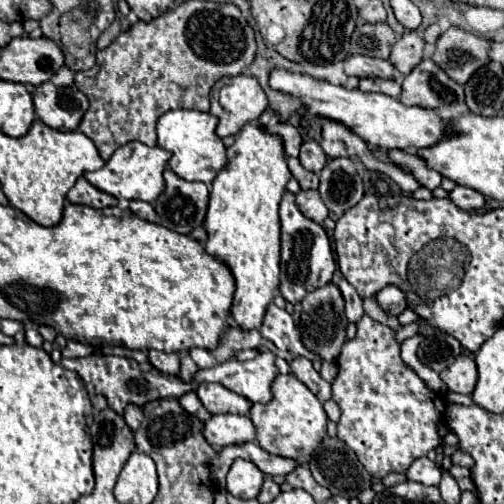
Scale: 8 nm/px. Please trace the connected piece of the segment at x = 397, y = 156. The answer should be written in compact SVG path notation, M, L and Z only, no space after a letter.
M389 150L391 160L395 160L397 164L407 166L405 172L411 172L425 188L433 190L441 184L443 176L439 172L433 172L433 168L425 168L425 164L421 164L421 160L417 160L417 156L413 156L413 152L403 152L403 150Z

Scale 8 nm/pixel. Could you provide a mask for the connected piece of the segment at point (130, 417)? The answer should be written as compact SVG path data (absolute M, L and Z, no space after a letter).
M129 404L129 408L125 410L125 422L129 424L129 428L135 432L137 428L139 428L139 424L141 424L141 420L143 420L143 410L141 408L137 408L135 404Z

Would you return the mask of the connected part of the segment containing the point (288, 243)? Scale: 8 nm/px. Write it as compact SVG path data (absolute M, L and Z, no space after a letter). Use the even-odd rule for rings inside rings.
M291 192L283 194L279 216L281 216L281 294L291 304L297 304L313 288L322 287L331 282L337 264L323 226L305 218L299 212L295 204L295 194ZM321 251L322 255L325 253L330 255L331 252L331 256L321 258Z

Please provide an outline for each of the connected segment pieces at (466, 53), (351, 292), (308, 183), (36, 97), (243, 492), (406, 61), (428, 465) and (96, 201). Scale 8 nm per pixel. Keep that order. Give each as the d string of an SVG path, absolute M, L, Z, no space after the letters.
M451 26L439 36L433 62L453 80L465 84L473 76L473 72L477 72L477 68L491 62L489 50L491 42L487 38Z
M341 278L337 284L339 292L343 294L343 300L345 300L345 314L349 318L349 322L357 322L361 316L363 316L363 300L361 296L357 294L357 290L353 288L353 284L349 284L345 278Z
M287 158L287 164L289 164L289 170L293 174L293 178L299 182L301 190L309 190L309 188L317 188L319 186L319 176L315 172L309 172L301 166L299 158Z
M43 82L33 92L33 104L39 120L55 130L75 130L89 108L85 94L75 86L55 86Z
M235 460L227 474L227 490L237 498L257 498L265 474L251 460Z
M405 32L395 42L389 60L403 76L407 76L421 62L423 46L425 46L425 40L417 32Z
M423 456L423 458L417 458L405 474L407 474L407 480L415 480L425 486L437 486L443 472L445 472L443 466L439 466L435 460L429 460L427 456Z
M83 176L77 180L77 184L69 190L67 200L73 204L85 204L91 208L107 208L107 206L117 206L117 198L109 196L107 192L97 190L93 184L89 184Z

